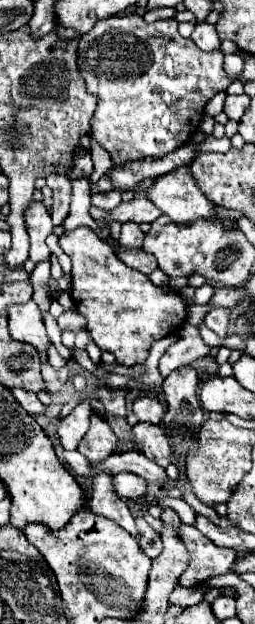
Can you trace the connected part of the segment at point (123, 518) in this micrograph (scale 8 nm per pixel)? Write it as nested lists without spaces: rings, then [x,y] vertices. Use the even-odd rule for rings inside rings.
[[[102,471],[94,477],[94,485],[92,485],[92,497],[88,501],[88,507],[102,515],[108,517],[112,521],[116,521],[120,527],[124,527],[134,539],[140,539],[138,531],[136,531],[136,523],[134,517],[126,505],[126,501],[122,497],[118,497],[114,485],[112,485],[112,475]]]

